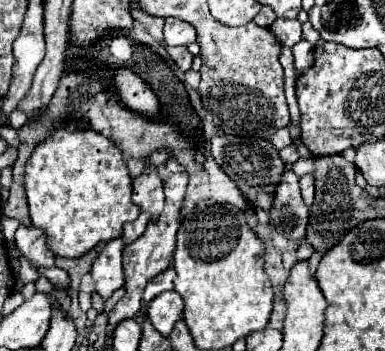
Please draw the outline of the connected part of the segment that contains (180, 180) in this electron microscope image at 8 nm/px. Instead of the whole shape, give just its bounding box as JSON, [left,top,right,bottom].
[108,157,188,335]

